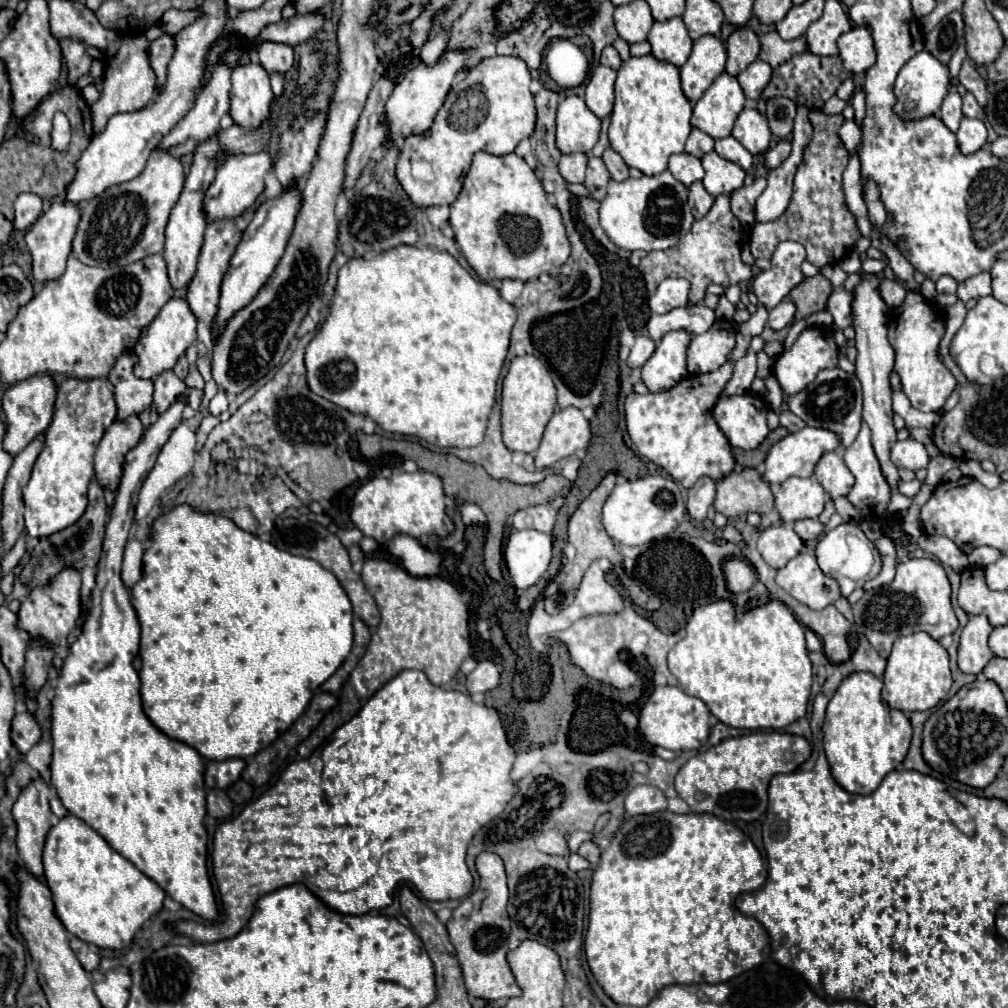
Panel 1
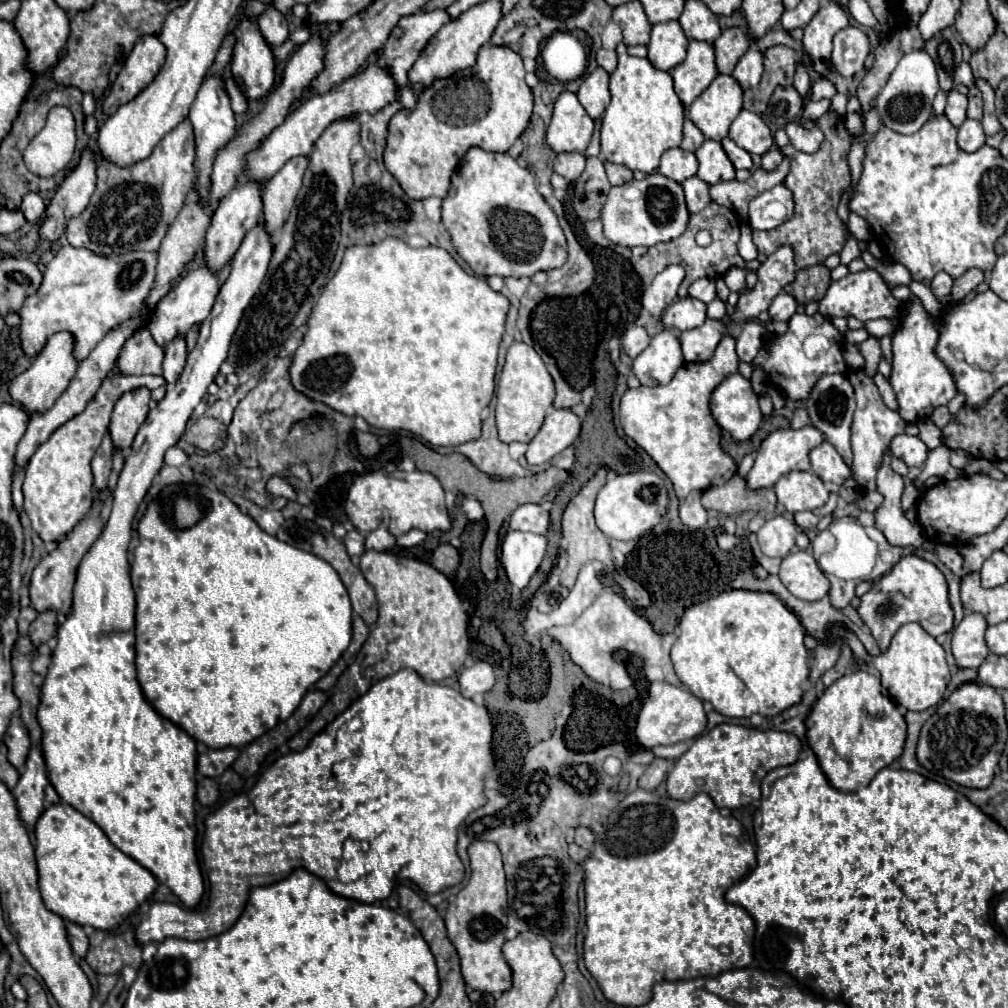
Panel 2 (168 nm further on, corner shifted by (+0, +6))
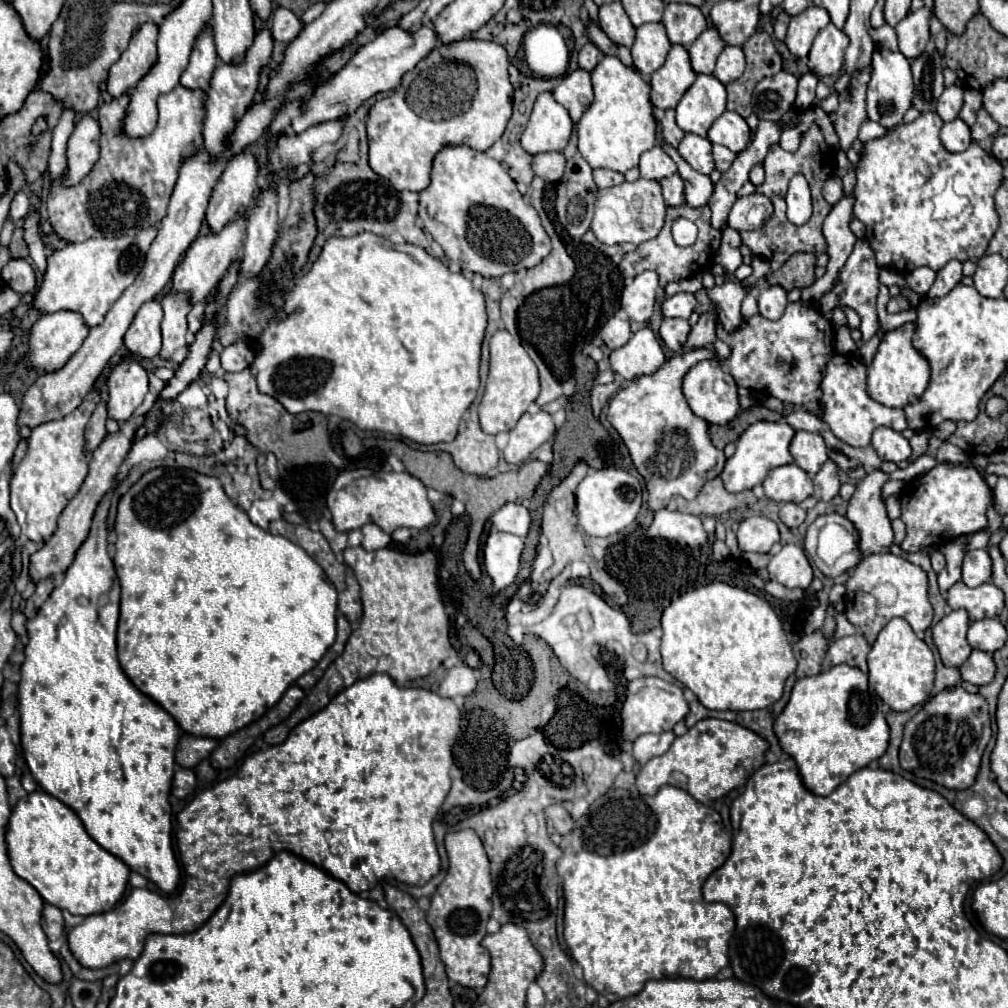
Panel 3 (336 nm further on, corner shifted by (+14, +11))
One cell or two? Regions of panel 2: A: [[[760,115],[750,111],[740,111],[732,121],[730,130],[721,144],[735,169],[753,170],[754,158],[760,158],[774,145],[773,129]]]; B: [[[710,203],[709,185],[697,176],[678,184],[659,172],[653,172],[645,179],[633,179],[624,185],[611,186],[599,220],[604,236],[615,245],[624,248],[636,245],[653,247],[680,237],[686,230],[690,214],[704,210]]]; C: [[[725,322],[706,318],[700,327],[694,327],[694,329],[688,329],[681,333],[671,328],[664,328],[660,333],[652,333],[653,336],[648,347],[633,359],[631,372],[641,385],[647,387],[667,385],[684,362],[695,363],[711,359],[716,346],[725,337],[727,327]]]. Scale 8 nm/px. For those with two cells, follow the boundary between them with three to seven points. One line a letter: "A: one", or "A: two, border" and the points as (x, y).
A: two, border (726, 136), (729, 136), (754, 157)
B: two, border (681, 184), (685, 205), (690, 213)
C: two, border (679, 333), (680, 350), (685, 361)

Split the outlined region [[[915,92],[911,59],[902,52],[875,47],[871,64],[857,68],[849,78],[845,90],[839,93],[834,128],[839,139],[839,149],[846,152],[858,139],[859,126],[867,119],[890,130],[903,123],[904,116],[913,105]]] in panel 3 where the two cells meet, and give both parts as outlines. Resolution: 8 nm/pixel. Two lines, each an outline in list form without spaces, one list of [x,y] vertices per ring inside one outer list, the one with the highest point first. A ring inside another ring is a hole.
[[[875,47],[871,64],[873,69],[866,96],[867,119],[890,130],[903,123],[906,112],[913,105],[915,86],[911,71],[911,59],[906,58],[899,51],[891,52],[891,50]]]
[[[872,64],[857,68],[849,78],[845,90],[839,93],[834,128],[839,139],[839,149],[846,152],[858,139],[859,126],[867,120],[866,96],[872,75]]]

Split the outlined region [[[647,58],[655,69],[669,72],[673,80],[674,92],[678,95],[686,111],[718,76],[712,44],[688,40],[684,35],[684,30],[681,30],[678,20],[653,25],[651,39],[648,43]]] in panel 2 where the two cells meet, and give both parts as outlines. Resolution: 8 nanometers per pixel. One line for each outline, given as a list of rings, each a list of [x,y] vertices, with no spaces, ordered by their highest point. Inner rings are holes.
[[[678,20],[657,23],[651,29],[648,61],[659,71],[670,72],[684,61],[689,40]]]
[[[689,40],[684,61],[673,67],[669,74],[673,80],[674,92],[688,111],[695,99],[718,76],[712,44]]]

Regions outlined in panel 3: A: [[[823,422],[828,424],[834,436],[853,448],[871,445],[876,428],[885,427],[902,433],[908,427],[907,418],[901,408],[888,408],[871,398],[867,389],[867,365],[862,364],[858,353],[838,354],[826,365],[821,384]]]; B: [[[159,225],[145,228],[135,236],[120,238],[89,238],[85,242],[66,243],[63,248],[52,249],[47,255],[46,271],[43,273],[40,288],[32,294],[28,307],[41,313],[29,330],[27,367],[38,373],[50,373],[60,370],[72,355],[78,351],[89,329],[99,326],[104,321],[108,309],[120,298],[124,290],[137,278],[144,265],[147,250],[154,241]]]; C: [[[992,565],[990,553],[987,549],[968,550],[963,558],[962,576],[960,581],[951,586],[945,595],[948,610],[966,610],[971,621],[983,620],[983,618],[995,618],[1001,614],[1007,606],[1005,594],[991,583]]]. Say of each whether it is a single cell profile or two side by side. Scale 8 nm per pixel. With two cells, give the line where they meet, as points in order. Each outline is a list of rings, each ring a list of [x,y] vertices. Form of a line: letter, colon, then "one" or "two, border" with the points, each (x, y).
A: one
B: two, border (41, 314), (51, 313), (59, 309), (73, 310), (81, 316), (88, 329)
C: two, border (961, 578), (970, 587), (974, 587), (984, 581), (990, 581)

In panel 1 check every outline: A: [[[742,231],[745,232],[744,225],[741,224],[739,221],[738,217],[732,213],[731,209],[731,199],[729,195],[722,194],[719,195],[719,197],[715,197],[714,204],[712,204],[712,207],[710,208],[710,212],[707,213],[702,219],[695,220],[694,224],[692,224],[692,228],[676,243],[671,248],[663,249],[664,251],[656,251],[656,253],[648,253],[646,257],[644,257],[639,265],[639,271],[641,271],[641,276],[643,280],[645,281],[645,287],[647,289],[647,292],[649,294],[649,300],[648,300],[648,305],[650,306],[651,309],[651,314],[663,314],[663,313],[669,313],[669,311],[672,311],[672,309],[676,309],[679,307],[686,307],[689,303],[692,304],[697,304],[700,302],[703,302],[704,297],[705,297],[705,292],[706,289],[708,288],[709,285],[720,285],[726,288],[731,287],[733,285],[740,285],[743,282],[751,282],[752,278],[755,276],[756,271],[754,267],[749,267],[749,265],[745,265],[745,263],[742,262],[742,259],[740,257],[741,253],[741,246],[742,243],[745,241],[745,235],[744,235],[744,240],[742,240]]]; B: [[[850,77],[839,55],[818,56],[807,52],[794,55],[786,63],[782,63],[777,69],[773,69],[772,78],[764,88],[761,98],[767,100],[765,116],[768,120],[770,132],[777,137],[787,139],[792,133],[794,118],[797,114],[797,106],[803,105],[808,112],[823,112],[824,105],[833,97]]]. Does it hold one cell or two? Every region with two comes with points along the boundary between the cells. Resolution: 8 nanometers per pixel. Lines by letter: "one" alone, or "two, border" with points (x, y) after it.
A: two, border (649, 296), (667, 277), (679, 276), (685, 278), (690, 284), (688, 291), (689, 301)
B: two, border (766, 99), (771, 96), (785, 96), (797, 105)

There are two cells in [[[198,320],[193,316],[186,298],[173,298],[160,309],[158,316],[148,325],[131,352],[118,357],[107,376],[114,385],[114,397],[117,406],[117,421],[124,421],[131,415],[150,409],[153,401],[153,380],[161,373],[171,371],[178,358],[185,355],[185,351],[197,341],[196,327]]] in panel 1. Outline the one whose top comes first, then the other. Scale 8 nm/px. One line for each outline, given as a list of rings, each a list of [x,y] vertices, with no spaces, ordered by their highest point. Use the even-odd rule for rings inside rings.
[[[173,298],[160,309],[158,316],[148,325],[140,338],[131,349],[133,356],[137,357],[134,362],[133,372],[135,377],[145,380],[154,380],[161,373],[171,371],[176,365],[178,358],[185,355],[185,351],[197,341],[196,327],[198,320],[193,316],[186,298]]]
[[[129,352],[118,357],[107,376],[114,385],[114,397],[117,406],[117,421],[124,421],[131,415],[150,409],[153,401],[153,380],[134,376],[133,366],[137,357]]]

